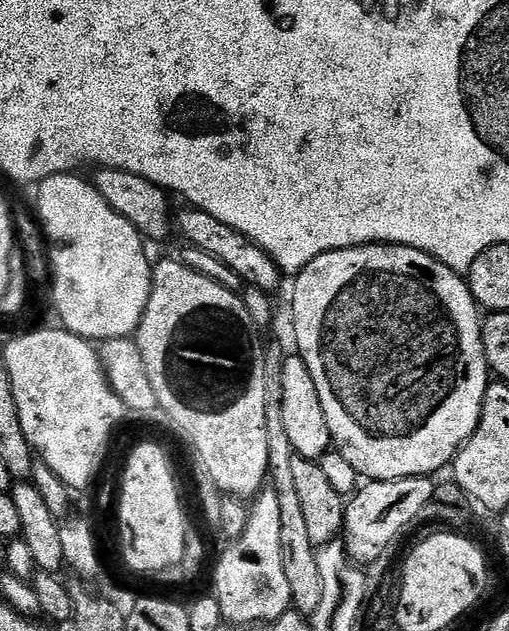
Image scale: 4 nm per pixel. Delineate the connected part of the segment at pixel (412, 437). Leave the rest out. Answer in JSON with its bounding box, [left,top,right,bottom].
[291,244,489,481]

